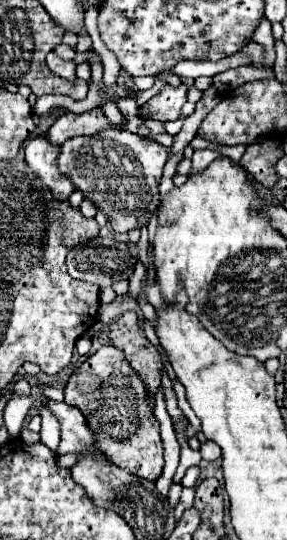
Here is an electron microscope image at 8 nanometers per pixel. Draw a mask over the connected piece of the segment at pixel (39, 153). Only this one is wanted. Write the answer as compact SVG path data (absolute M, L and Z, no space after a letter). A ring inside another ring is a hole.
M47 133L37 135L25 147L25 161L35 171L35 175L53 191L57 199L67 199L75 191L75 187L57 169L59 149L59 145L51 145L47 141Z

